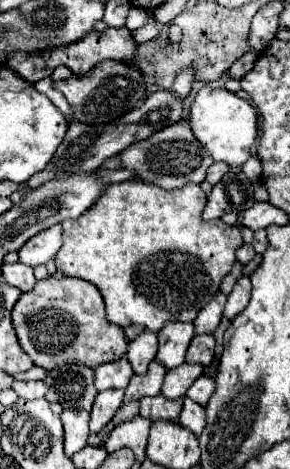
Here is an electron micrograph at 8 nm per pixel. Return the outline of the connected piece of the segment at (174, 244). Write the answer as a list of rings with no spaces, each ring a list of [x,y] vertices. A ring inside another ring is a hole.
[[[127,180],[109,184],[101,198],[81,214],[81,218],[65,220],[63,246],[55,256],[55,266],[63,276],[83,278],[97,286],[105,300],[107,320],[117,326],[141,324],[151,332],[159,332],[165,322],[193,322],[197,312],[219,292],[223,276],[235,264],[235,250],[243,244],[237,226],[227,226],[223,220],[205,222],[201,212],[207,196],[199,184],[165,190],[143,180]]]

